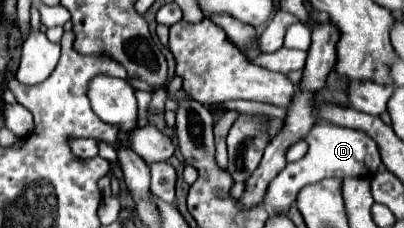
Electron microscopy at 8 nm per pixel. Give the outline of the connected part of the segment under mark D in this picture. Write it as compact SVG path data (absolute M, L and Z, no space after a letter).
M314 124L306 134L308 152L298 160L284 166L284 170L270 182L264 204L270 206L272 212L288 212L296 194L302 186L320 182L324 178L372 178L382 168L382 156L378 144L372 138L366 138L360 130L350 130L334 124Z

